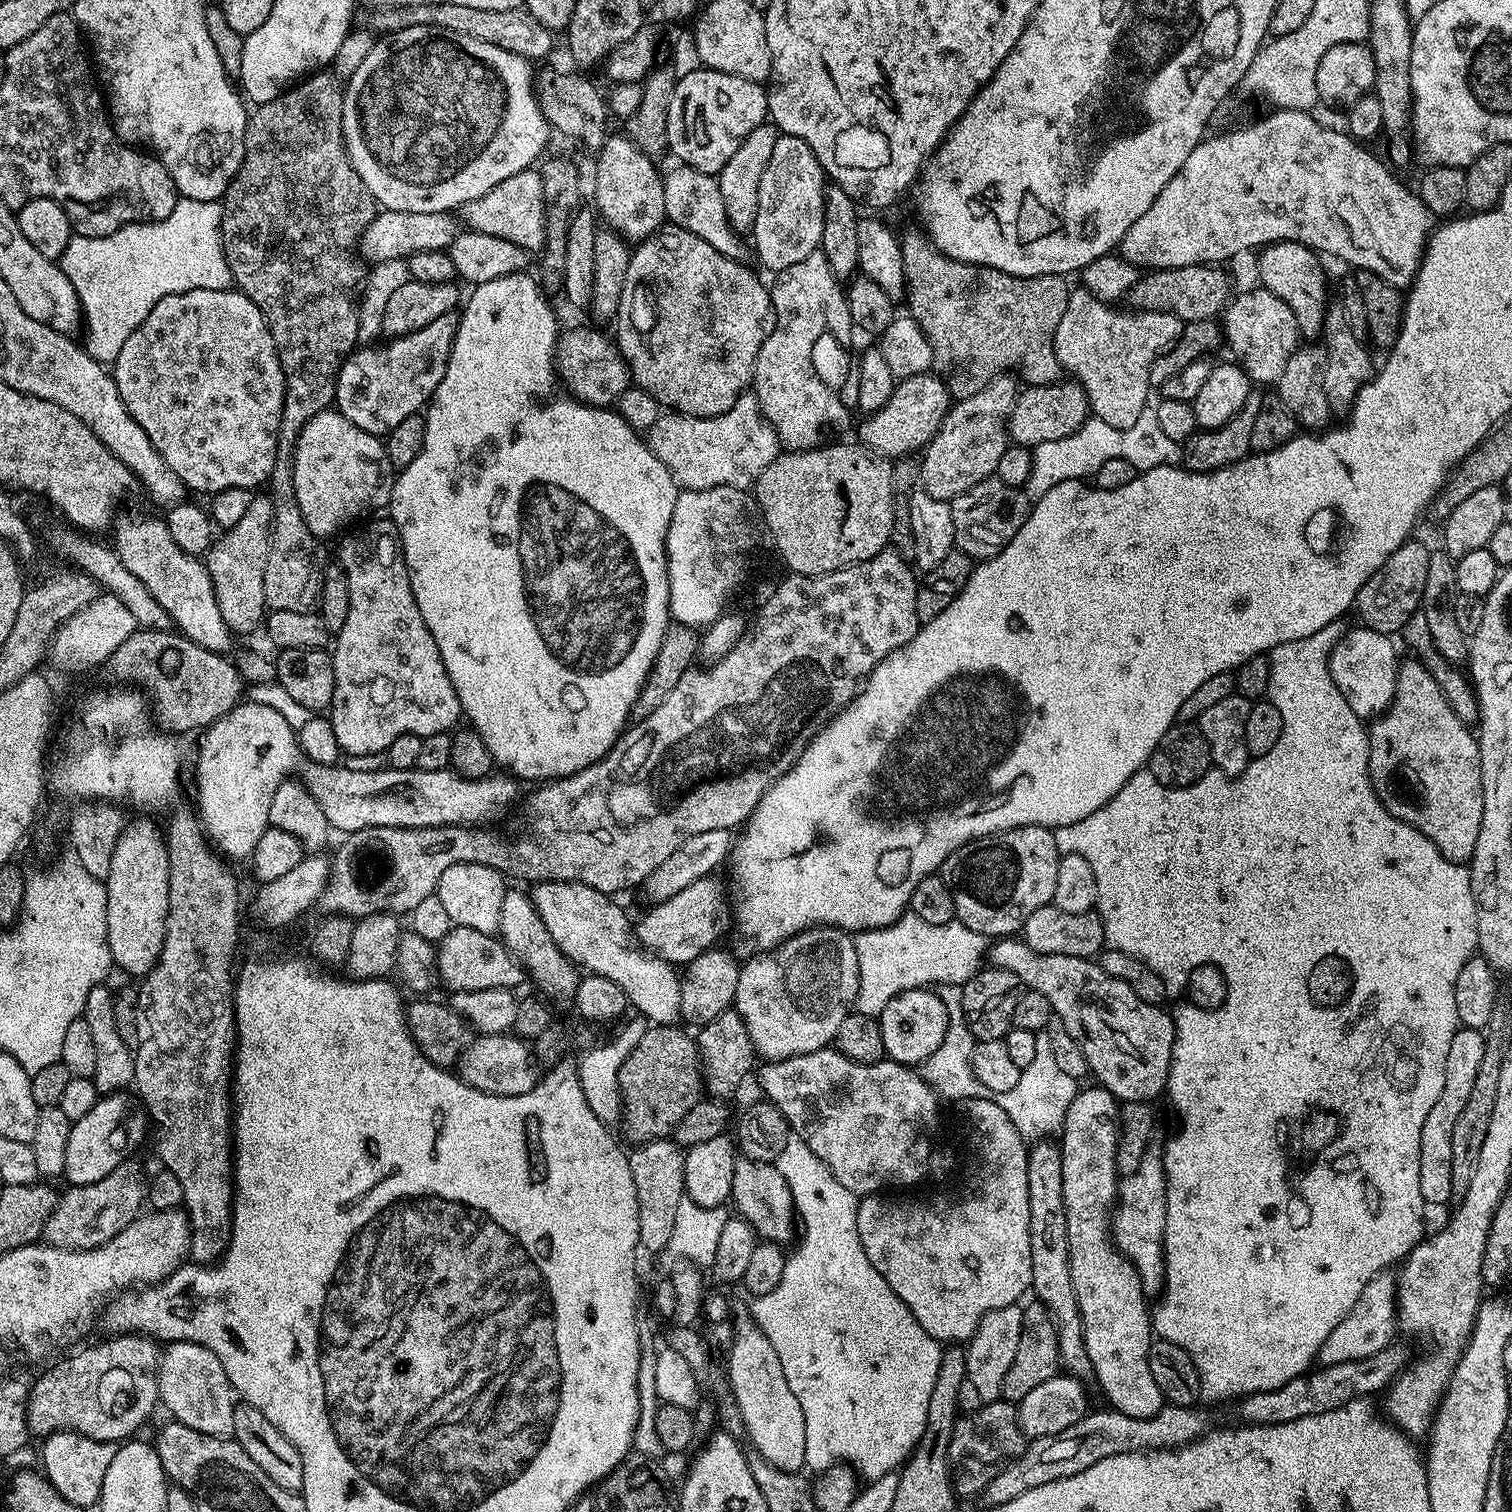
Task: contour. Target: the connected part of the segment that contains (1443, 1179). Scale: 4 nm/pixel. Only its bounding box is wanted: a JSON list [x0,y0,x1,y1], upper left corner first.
[1418,1027,1484,1205]

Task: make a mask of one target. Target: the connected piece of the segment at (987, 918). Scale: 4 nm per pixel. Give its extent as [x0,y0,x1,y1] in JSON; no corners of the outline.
[938,824,1061,938]

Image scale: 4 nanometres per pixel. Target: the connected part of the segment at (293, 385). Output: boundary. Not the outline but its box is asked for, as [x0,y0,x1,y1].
[220,70,378,612]

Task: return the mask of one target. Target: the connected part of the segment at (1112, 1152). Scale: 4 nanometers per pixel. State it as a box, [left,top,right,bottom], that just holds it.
[1058,1086,1166,1418]

